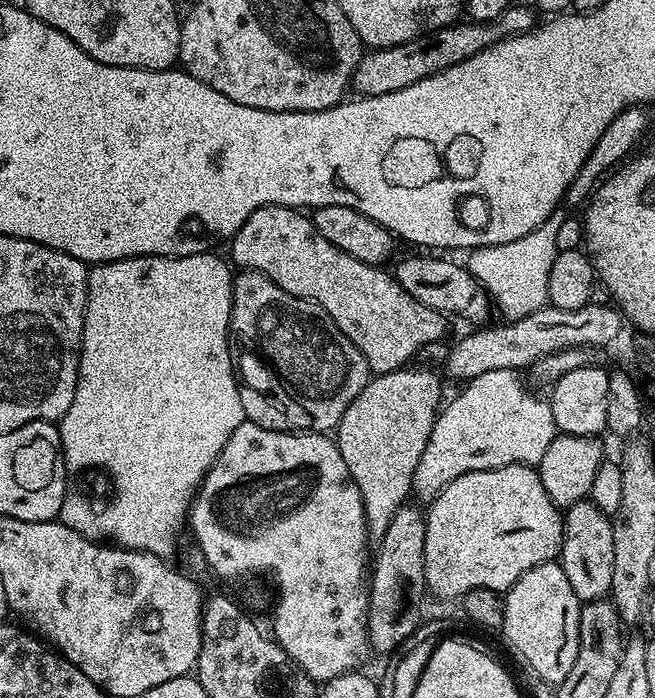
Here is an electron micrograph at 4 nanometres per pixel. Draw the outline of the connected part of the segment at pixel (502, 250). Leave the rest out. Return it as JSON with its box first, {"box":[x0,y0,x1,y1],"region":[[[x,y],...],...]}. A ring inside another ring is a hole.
{"box":[466,210,568,321],"region":[[[557,210],[542,222],[542,226],[530,230],[530,234],[522,234],[522,238],[514,238],[514,242],[495,248],[471,249],[469,256],[472,257],[466,261],[466,267],[498,305],[498,312],[504,315],[501,317],[505,321],[517,320],[548,304],[550,266],[554,266],[557,253],[558,229],[568,219],[568,212]]]}

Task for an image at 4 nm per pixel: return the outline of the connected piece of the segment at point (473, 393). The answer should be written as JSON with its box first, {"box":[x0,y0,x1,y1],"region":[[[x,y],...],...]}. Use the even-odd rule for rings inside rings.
{"box":[412,370,558,502],"region":[[[490,370],[490,374],[478,374],[478,378],[467,381],[464,388],[452,401],[441,407],[434,426],[430,430],[430,438],[426,442],[426,450],[422,450],[422,458],[418,458],[418,470],[414,470],[412,491],[425,502],[431,501],[440,490],[463,472],[478,470],[494,470],[511,464],[539,465],[542,454],[546,454],[550,442],[558,434],[551,403],[539,404],[536,400],[524,396],[520,400],[520,380],[513,370]]]}

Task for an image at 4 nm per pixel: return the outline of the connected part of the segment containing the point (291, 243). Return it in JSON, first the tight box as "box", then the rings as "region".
{"box":[230,204,449,373],"region":[[[277,204],[254,210],[254,214],[250,214],[250,218],[246,218],[244,225],[233,234],[230,247],[230,260],[237,269],[261,272],[282,290],[319,304],[320,309],[338,326],[338,330],[342,330],[342,334],[346,334],[346,338],[350,338],[350,342],[362,350],[362,358],[366,358],[373,373],[393,372],[405,367],[415,352],[438,343],[448,332],[449,321],[445,313],[430,310],[430,306],[422,306],[422,302],[410,298],[391,271],[375,264],[358,262],[358,258],[350,258],[350,254],[338,250],[338,246],[326,242],[326,238],[322,238],[322,234],[318,234],[312,225],[311,215],[303,211]]]}

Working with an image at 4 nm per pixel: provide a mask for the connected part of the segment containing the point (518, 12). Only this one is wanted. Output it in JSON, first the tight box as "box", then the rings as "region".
{"box":[351,6,537,96],"region":[[[510,6],[497,20],[491,20],[489,24],[457,22],[447,28],[439,28],[437,32],[430,32],[427,36],[402,42],[393,48],[365,51],[352,76],[351,87],[357,88],[360,96],[381,96],[394,94],[394,90],[406,90],[406,86],[414,86],[414,82],[422,82],[422,78],[430,78],[450,66],[458,66],[458,62],[486,50],[499,40],[505,40],[507,36],[521,36],[524,32],[533,31],[537,23],[537,13],[532,8],[531,10]]]}

